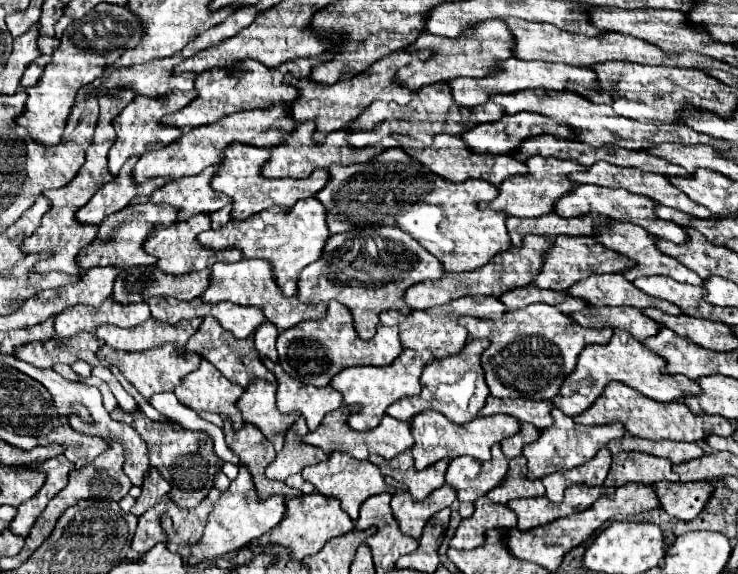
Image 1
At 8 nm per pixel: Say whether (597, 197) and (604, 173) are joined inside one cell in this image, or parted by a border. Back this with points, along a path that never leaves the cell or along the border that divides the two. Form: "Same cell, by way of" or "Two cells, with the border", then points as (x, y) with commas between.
Two cells, with the border (573, 184), (596, 184), (602, 187), (620, 188), (628, 190), (633, 194), (652, 198), (656, 203)

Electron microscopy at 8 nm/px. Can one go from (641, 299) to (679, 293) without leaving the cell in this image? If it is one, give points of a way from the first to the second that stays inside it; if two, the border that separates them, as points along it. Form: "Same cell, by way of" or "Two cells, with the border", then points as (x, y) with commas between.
Two cells, with the border (632, 281), (645, 294), (669, 301), (682, 310)

